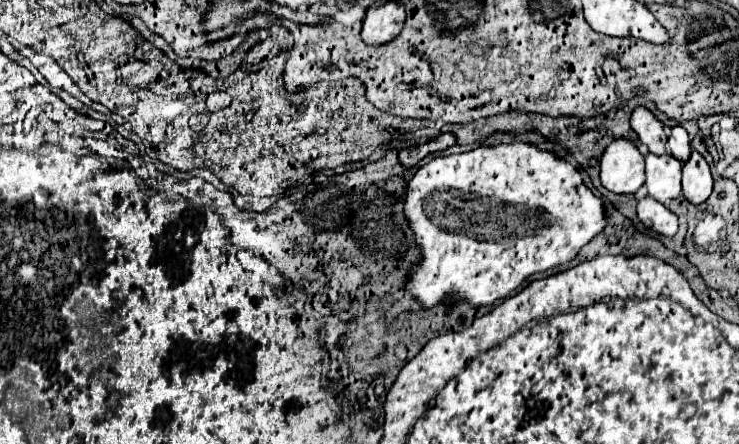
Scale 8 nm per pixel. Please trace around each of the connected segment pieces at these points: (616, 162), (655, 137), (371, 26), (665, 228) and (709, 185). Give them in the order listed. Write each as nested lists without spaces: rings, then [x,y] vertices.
[[[615,139],[601,157],[601,183],[617,195],[635,195],[645,183],[645,159],[627,139]]]
[[[637,107],[631,115],[631,127],[637,133],[639,141],[643,145],[649,147],[649,151],[653,155],[663,155],[665,151],[665,143],[667,143],[667,133],[663,129],[663,125],[655,119],[655,115],[651,111],[647,111],[645,107]]]
[[[399,1],[375,3],[363,21],[363,41],[367,45],[385,45],[393,41],[405,23],[405,7]]]
[[[645,197],[637,203],[637,215],[647,229],[659,235],[673,237],[677,233],[677,215],[651,197]]]
[[[697,151],[683,167],[683,197],[695,205],[705,203],[713,191],[713,177],[707,161]]]

